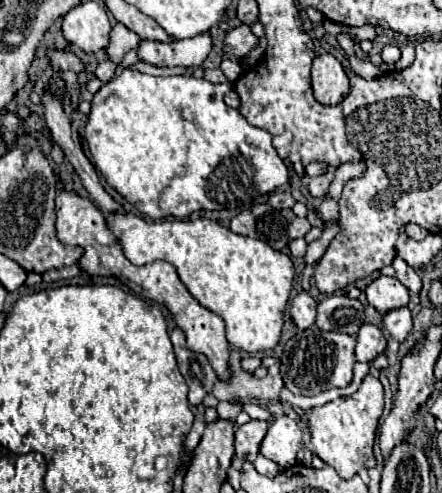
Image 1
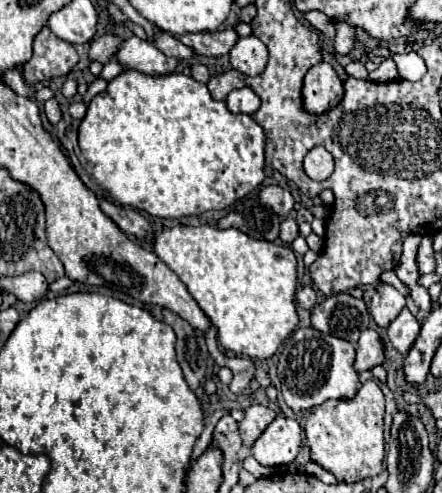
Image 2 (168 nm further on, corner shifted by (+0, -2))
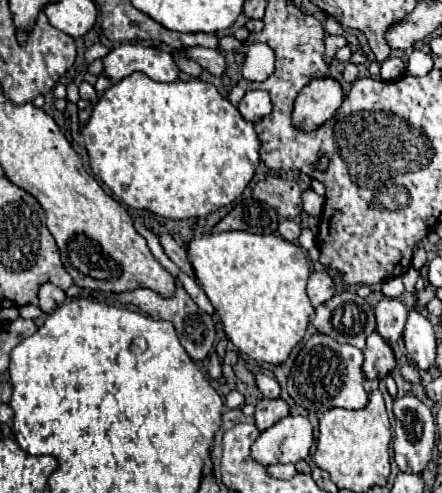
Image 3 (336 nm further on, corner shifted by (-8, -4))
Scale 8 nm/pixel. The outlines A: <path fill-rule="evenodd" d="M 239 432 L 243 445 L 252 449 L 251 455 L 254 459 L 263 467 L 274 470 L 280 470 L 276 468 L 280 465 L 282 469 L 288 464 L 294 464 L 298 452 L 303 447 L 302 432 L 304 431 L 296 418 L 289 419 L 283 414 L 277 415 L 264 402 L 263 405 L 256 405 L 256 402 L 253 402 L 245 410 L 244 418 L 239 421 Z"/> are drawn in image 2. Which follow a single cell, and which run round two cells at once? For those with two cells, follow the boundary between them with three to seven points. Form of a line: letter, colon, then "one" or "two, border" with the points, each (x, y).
A: two, border (277, 415), (253, 441), (251, 448)

